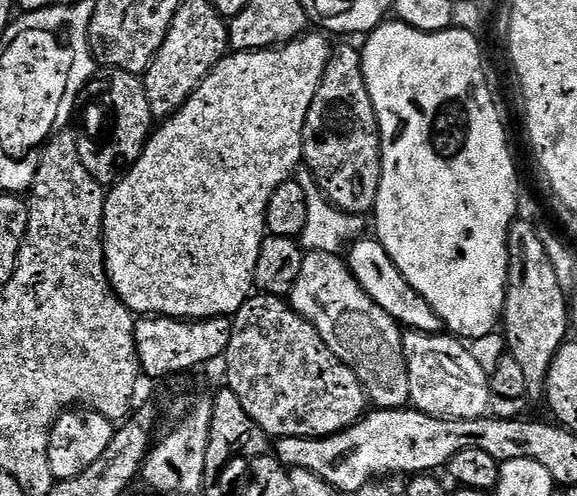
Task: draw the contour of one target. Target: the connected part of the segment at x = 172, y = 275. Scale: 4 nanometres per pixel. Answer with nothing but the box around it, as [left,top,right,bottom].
[104,34,329,320]

